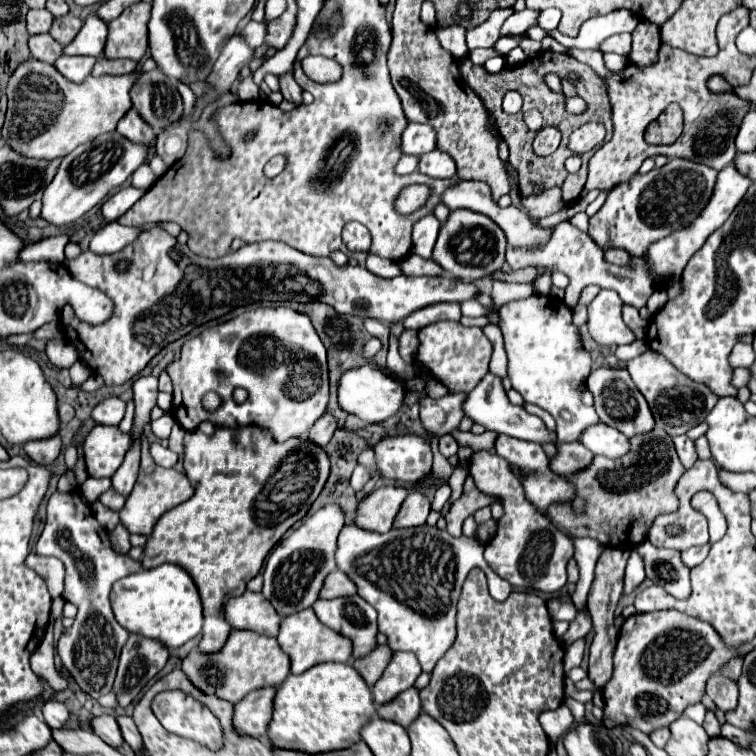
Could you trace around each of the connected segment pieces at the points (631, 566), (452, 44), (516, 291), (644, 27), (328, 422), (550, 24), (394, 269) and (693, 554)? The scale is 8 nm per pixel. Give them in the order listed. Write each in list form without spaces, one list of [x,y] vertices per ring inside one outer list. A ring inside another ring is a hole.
[[[630,552],[628,558],[628,566],[626,566],[626,578],[624,578],[624,594],[630,594],[636,586],[642,584],[642,580],[646,578],[644,574],[644,560],[638,552]]]
[[[436,26],[436,36],[441,46],[448,50],[456,59],[461,60],[468,56],[465,41],[465,29],[462,26]]]
[[[494,282],[494,286],[492,286],[492,298],[496,302],[496,308],[506,304],[508,300],[520,300],[520,298],[528,298],[532,294],[538,294],[538,292],[528,284],[524,286],[524,284],[500,284],[500,282]]]
[[[646,20],[638,24],[636,32],[632,32],[632,52],[630,62],[634,66],[652,66],[658,60],[658,48],[660,48],[660,28],[654,24],[648,24]]]
[[[326,412],[326,414],[312,426],[312,430],[310,430],[310,434],[308,434],[308,440],[314,442],[316,446],[324,448],[324,446],[330,442],[334,430],[336,430],[336,418]]]
[[[548,8],[548,10],[542,10],[538,18],[540,18],[536,22],[538,28],[556,28],[560,22],[560,12],[556,12],[556,8]]]
[[[370,254],[370,256],[366,258],[366,268],[368,268],[372,274],[380,276],[380,278],[394,278],[394,276],[400,276],[400,274],[402,274],[402,270],[398,268],[396,262],[384,260],[384,258],[376,256],[376,254]]]
[[[704,544],[704,546],[692,546],[692,548],[688,548],[688,550],[684,550],[682,552],[682,560],[690,566],[690,568],[694,568],[694,566],[698,566],[706,556],[708,556],[708,546]]]

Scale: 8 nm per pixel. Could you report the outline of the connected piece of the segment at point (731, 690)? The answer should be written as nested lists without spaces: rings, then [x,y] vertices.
[[[716,676],[712,682],[708,682],[706,694],[716,702],[716,706],[722,712],[730,712],[736,708],[738,686],[732,684],[732,680],[724,680],[722,676]]]

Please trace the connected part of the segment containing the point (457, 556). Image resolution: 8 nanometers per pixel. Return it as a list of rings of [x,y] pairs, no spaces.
[[[348,524],[338,534],[336,566],[356,584],[358,594],[376,608],[378,628],[386,634],[388,646],[414,652],[422,670],[432,672],[456,640],[456,602],[468,572],[476,566],[482,568],[490,594],[498,602],[512,592],[512,586],[486,564],[482,554],[482,542],[468,536],[454,538],[446,530],[428,524],[386,534]]]

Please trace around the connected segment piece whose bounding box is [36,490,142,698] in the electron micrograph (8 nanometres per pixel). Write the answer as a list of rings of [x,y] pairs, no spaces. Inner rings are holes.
[[[56,490],[48,500],[46,514],[46,530],[38,538],[36,554],[40,556],[56,556],[66,566],[66,582],[62,598],[78,606],[78,614],[74,624],[62,632],[56,652],[62,658],[66,670],[74,676],[78,686],[90,694],[92,698],[100,698],[112,690],[112,682],[116,676],[118,656],[128,640],[128,632],[116,622],[110,608],[110,588],[116,580],[138,572],[140,562],[120,556],[112,550],[108,532],[98,524],[92,514],[90,504],[80,498],[78,490],[60,492]]]

